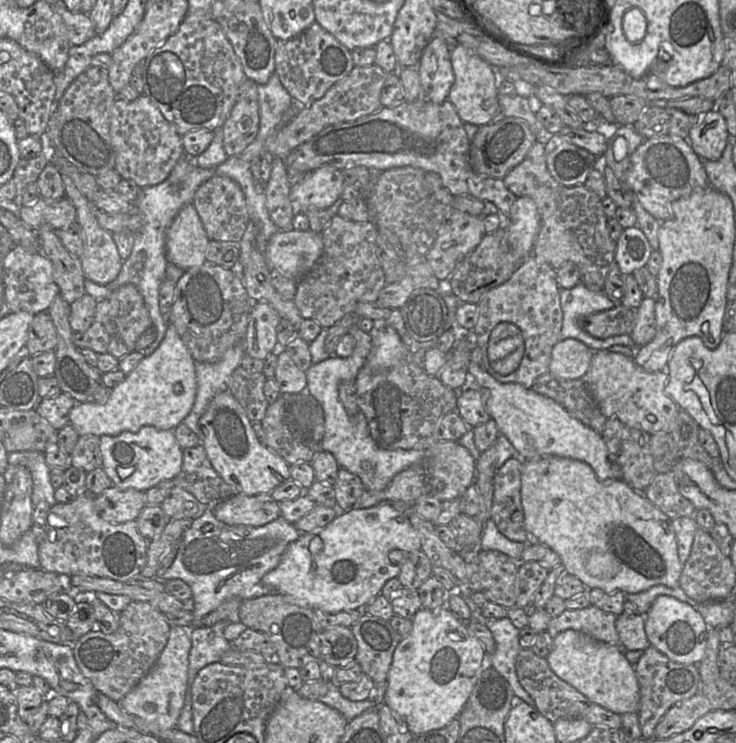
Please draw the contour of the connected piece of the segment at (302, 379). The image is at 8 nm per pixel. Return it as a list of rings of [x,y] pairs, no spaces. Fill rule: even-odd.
[[[277,349],[278,362],[275,369],[275,380],[278,383],[281,395],[297,394],[307,387],[306,372],[294,362],[286,349]]]

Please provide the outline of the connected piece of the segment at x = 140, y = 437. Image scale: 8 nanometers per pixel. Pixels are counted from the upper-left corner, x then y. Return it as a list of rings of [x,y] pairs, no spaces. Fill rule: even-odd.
[[[150,425],[137,432],[123,431],[116,436],[99,437],[102,468],[120,490],[146,491],[159,482],[174,479],[182,468],[183,449],[178,444],[173,430],[157,429]]]

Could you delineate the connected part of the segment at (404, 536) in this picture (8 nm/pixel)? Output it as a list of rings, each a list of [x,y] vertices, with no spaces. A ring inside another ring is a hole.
[[[383,504],[339,512],[329,525],[303,533],[289,545],[278,566],[262,578],[271,593],[285,596],[290,603],[327,613],[357,610],[378,596],[390,579],[398,578],[401,568],[390,562],[390,551],[421,550],[417,531],[399,507]]]

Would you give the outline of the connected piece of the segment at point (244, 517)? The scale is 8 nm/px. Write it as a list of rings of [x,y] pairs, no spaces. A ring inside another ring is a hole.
[[[235,493],[214,504],[213,514],[216,519],[228,525],[258,527],[280,517],[281,510],[271,494],[249,496]]]

